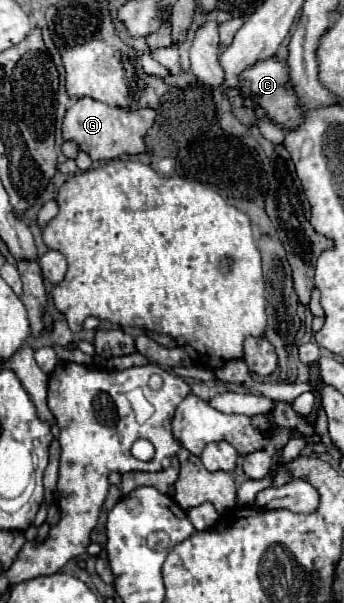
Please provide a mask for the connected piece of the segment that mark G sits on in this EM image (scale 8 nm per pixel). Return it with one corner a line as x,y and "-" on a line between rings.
89,97
77,99
65,113
63,119
63,139
73,139
79,143
81,151
85,151
93,161
111,161
121,155
137,155
145,151
143,137
147,129
153,125
155,111
153,109
115,109
103,105
101,101
93,101

